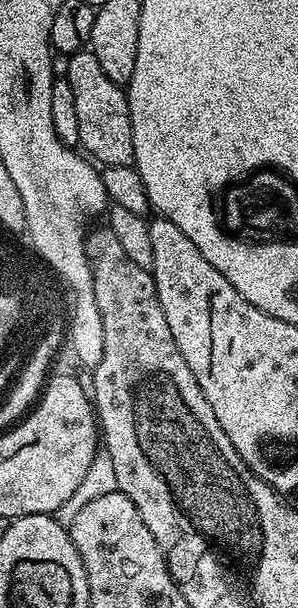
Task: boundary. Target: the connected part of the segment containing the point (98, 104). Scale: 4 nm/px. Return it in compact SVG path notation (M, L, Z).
M89 48L69 55L67 62L70 63L64 70L64 77L72 88L72 96L76 96L76 120L80 124L78 146L103 167L134 166L132 120L127 91L119 83L108 80L104 68L100 68L100 60L96 60Z

